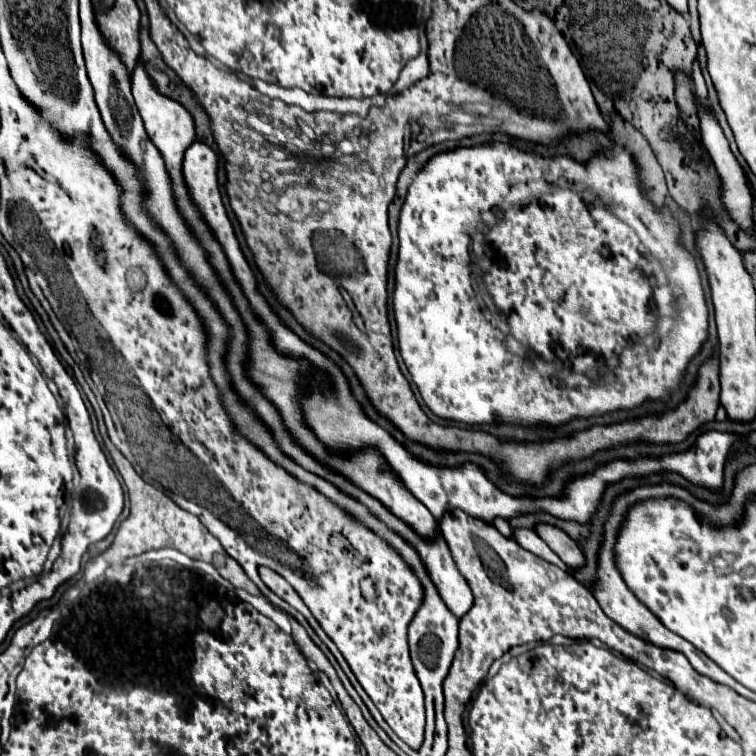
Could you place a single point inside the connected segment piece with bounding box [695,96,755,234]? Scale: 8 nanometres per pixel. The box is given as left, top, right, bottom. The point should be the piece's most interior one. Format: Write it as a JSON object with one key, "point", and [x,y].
{"point":[735,193]}

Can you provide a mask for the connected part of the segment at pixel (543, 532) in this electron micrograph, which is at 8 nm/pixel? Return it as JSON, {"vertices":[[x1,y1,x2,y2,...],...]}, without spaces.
{"vertices":[[535,524,535,532,549,544,549,548,551,548,569,568,579,568,579,566,583,566,583,562,585,562,583,552,579,550,577,542,573,542,561,528,551,526,551,524]]}

